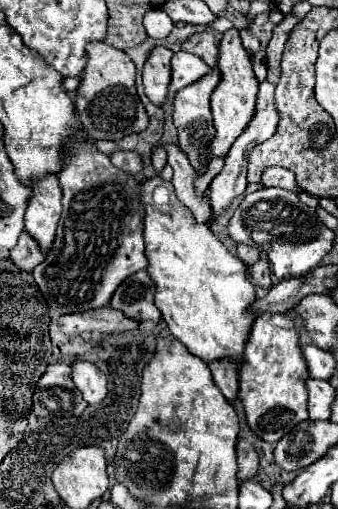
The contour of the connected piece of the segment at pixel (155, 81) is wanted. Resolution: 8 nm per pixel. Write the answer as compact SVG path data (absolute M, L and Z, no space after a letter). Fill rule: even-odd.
M155 47L143 67L143 87L151 103L163 107L171 83L171 57L173 51L167 47Z

